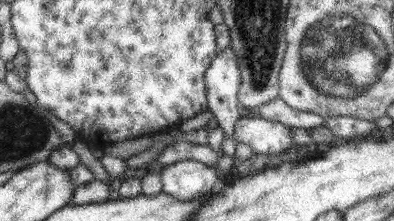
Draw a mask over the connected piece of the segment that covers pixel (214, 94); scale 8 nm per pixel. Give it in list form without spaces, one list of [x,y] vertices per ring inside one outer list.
[[[229,48],[217,54],[203,73],[207,109],[228,139],[234,139],[234,125],[240,119],[238,65]]]

